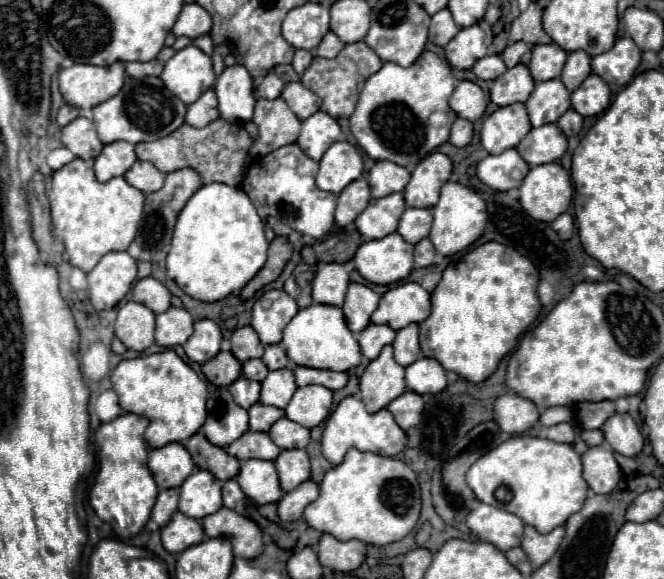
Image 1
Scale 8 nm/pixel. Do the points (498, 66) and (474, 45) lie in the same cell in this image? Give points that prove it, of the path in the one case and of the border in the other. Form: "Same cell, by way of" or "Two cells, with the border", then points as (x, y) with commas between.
Two cells, with the border (472, 70), (473, 66), (475, 65), (475, 62), (478, 62), (481, 58), (488, 56), (491, 52)

